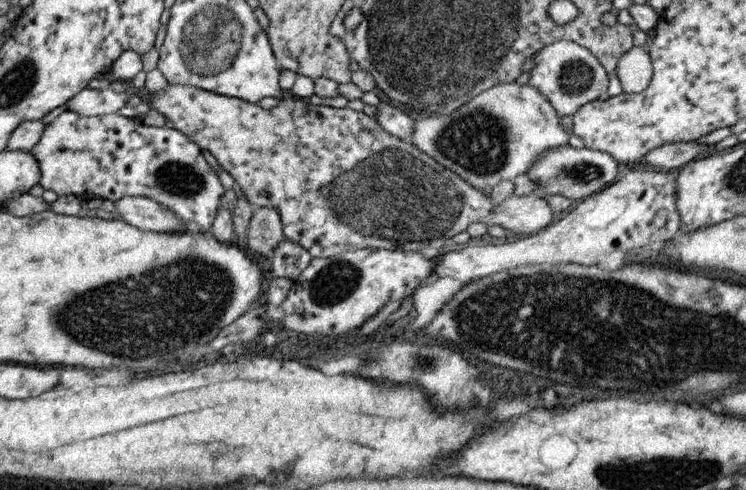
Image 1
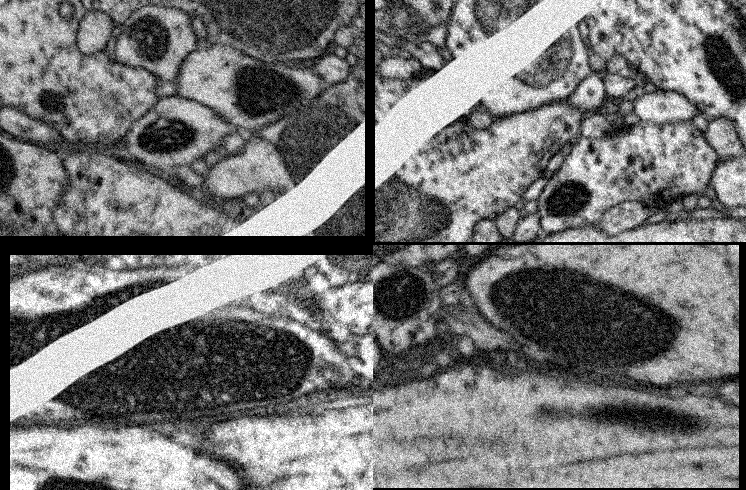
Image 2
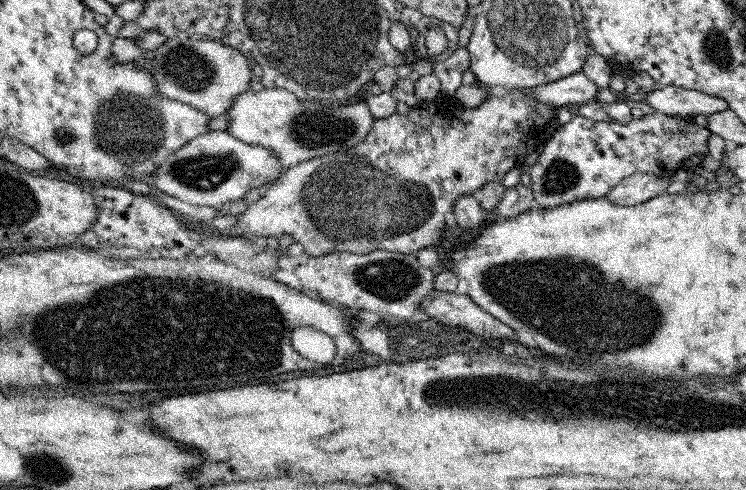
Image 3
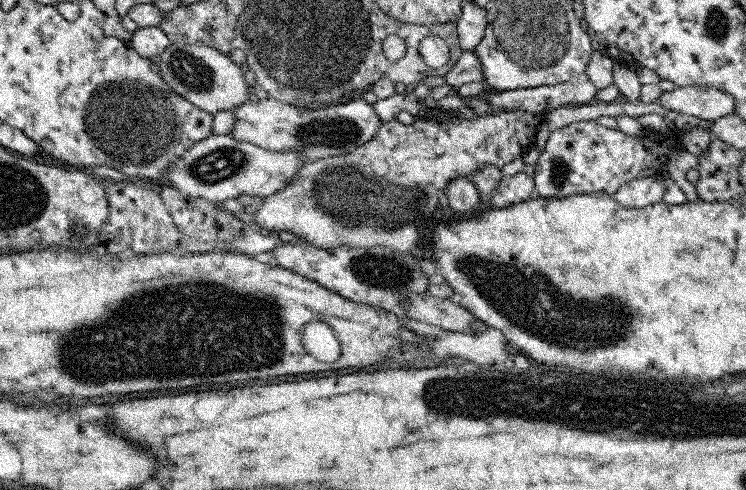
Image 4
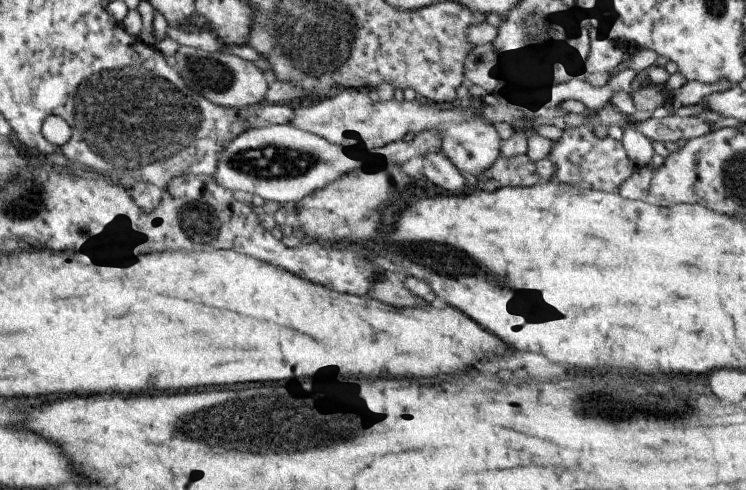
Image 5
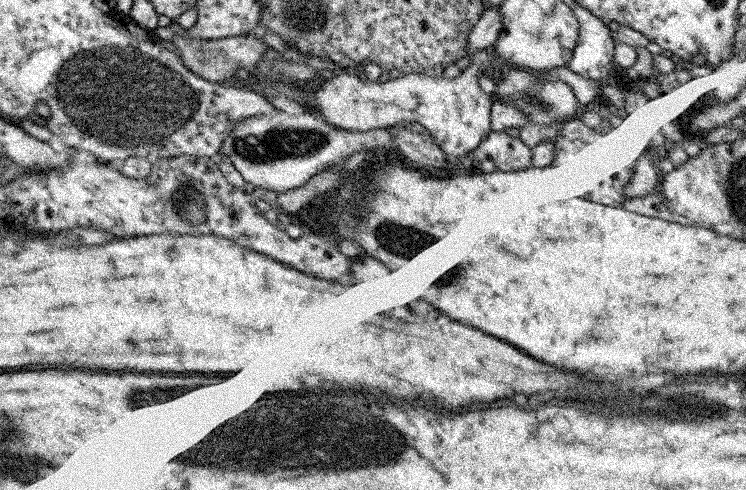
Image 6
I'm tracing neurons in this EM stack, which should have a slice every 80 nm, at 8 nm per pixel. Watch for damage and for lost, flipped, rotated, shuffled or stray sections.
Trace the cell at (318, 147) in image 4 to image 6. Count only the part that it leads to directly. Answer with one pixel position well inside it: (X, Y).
(456, 115)

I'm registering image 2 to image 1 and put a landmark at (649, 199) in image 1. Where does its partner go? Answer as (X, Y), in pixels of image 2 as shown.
(78, 181)

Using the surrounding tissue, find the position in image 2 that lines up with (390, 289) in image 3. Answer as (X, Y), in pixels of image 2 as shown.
(391, 304)

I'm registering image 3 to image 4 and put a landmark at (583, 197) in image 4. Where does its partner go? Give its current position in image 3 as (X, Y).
(586, 194)

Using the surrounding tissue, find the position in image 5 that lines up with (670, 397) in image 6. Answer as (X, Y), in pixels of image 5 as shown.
(661, 384)

